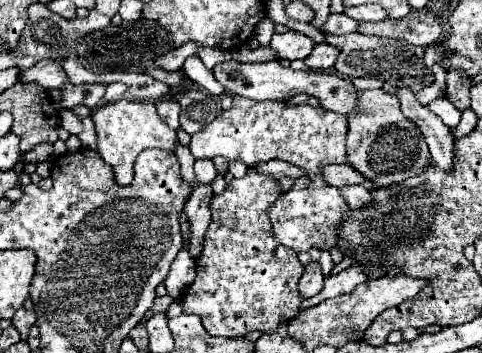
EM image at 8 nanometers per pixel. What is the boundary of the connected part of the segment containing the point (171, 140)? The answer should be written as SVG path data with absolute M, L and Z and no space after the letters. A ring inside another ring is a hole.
M115 101L107 103L91 113L91 119L95 123L97 131L97 151L103 157L103 161L113 169L115 181L119 185L129 185L133 181L133 161L143 149L165 149L173 151L177 143L177 135L155 111L153 103L137 103L137 101Z

